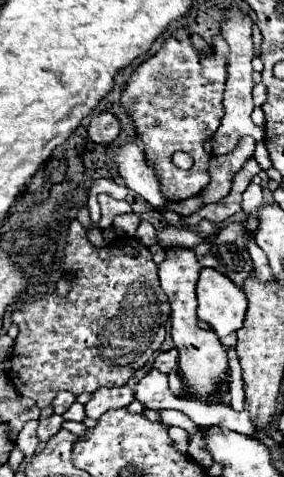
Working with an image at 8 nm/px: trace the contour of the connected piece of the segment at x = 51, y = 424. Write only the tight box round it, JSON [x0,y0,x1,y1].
[38,414,62,442]

